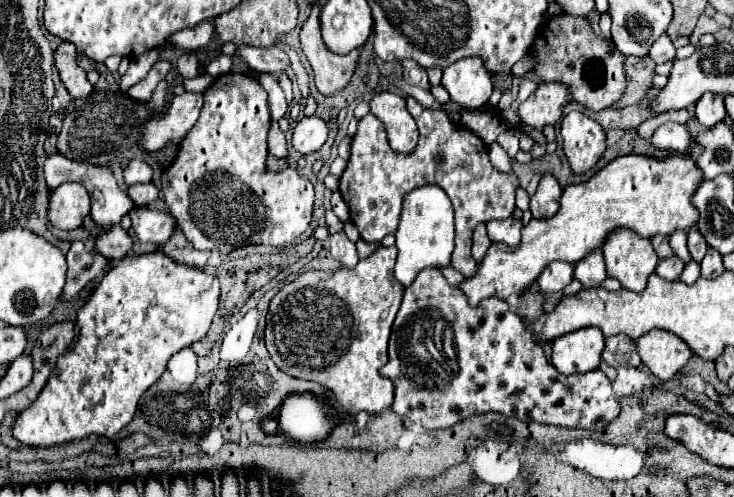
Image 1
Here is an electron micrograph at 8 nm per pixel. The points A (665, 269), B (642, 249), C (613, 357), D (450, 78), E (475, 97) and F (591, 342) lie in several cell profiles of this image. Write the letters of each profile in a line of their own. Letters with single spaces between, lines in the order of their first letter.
A
B
C
D E
F

